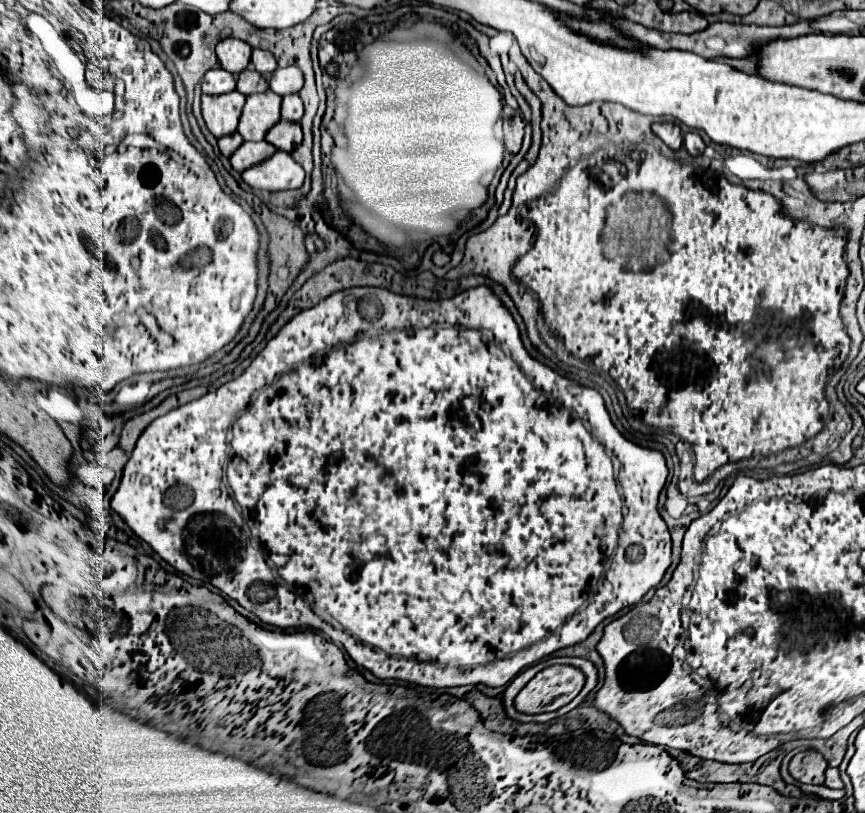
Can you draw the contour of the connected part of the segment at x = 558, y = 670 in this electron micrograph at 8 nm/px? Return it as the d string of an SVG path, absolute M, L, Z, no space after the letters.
M550 666L538 672L516 696L514 708L524 714L552 712L578 696L582 690L584 676L578 668L570 666Z

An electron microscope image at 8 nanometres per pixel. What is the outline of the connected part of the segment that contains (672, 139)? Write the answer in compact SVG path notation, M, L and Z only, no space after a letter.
M656 122L652 124L652 130L654 134L666 144L670 146L672 150L678 150L682 146L682 132L680 132L680 126L672 124L672 122Z

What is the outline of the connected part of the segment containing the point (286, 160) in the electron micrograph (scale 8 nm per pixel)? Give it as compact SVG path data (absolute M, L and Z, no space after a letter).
M276 150L270 160L266 158L254 168L244 170L242 180L256 190L296 190L304 182L304 170L288 152Z

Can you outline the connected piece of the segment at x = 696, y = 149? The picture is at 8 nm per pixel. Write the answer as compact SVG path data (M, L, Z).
M688 132L684 136L684 146L692 156L700 156L704 152L704 148L706 148L706 144L704 144L704 140L702 140L702 136L698 132Z

